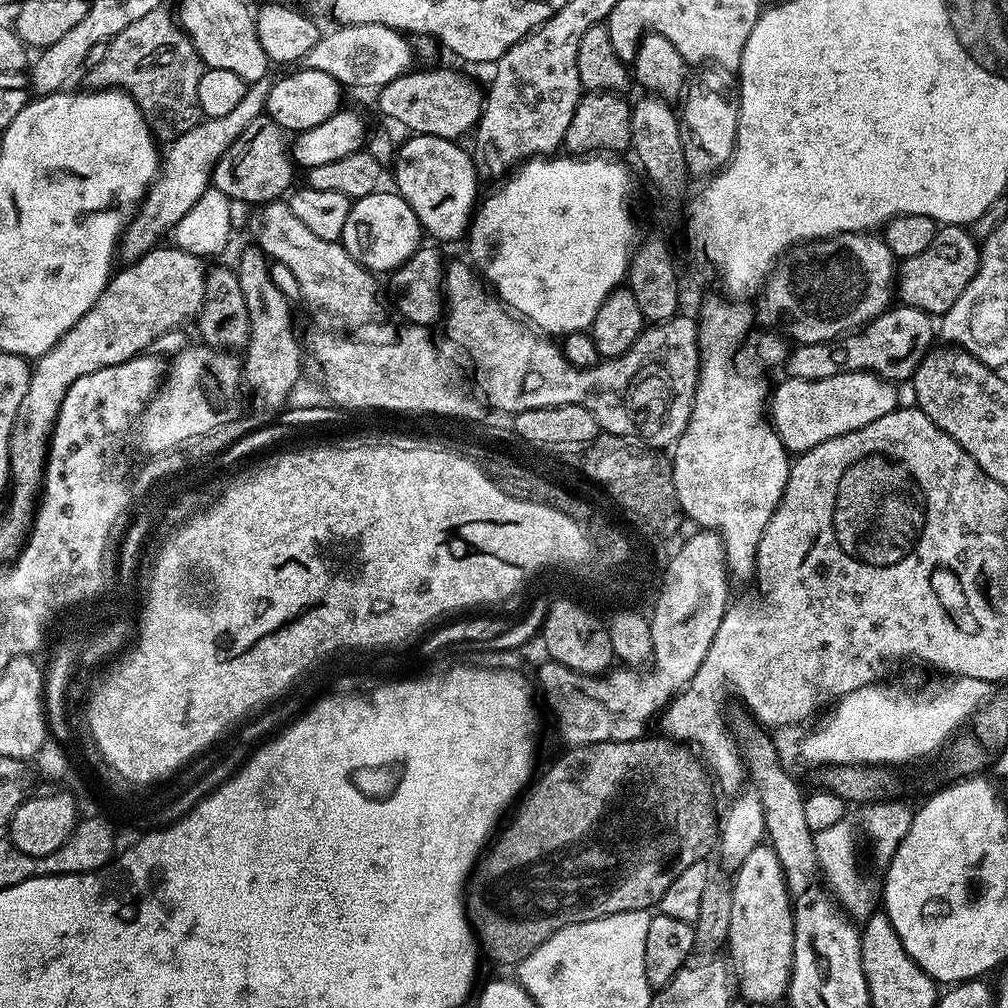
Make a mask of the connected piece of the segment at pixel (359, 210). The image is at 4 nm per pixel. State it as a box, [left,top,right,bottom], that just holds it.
[340,190,422,274]

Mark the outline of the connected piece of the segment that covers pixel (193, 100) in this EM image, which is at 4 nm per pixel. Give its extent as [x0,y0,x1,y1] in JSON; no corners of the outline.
[86,8,205,142]

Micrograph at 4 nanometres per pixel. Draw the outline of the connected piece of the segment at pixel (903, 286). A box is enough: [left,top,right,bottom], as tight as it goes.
[894,224,980,318]

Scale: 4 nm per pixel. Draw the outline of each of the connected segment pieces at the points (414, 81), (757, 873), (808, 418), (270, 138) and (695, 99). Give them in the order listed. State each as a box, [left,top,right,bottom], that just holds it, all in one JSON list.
[[376,68,484,141],[726,842,794,1004],[770,372,896,453],[211,114,294,206],[678,66,740,177]]

